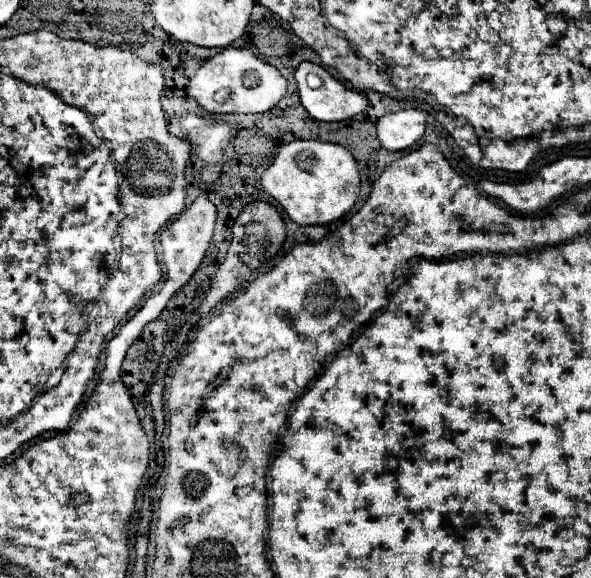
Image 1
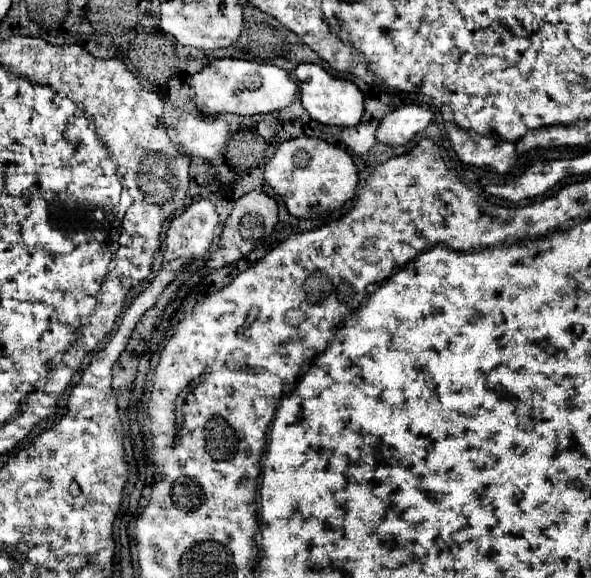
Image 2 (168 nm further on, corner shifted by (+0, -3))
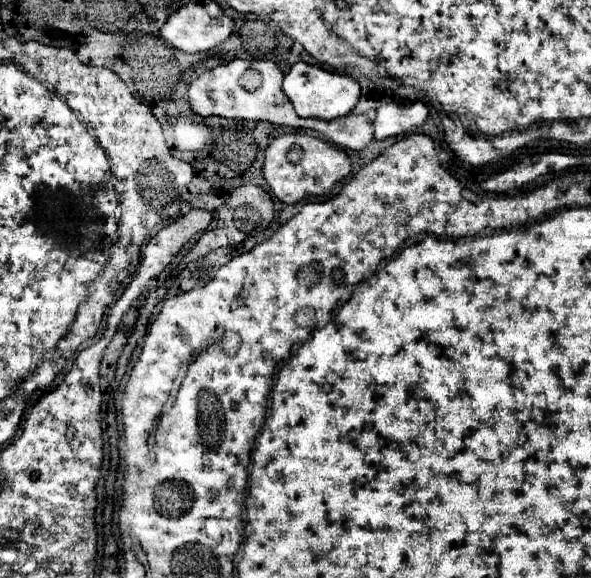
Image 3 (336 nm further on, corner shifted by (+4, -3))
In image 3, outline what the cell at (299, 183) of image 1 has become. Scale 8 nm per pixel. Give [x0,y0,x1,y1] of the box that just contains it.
[264,134,350,204]

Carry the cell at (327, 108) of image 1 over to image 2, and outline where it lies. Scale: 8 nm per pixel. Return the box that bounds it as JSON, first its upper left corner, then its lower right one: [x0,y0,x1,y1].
[294,64,364,128]

